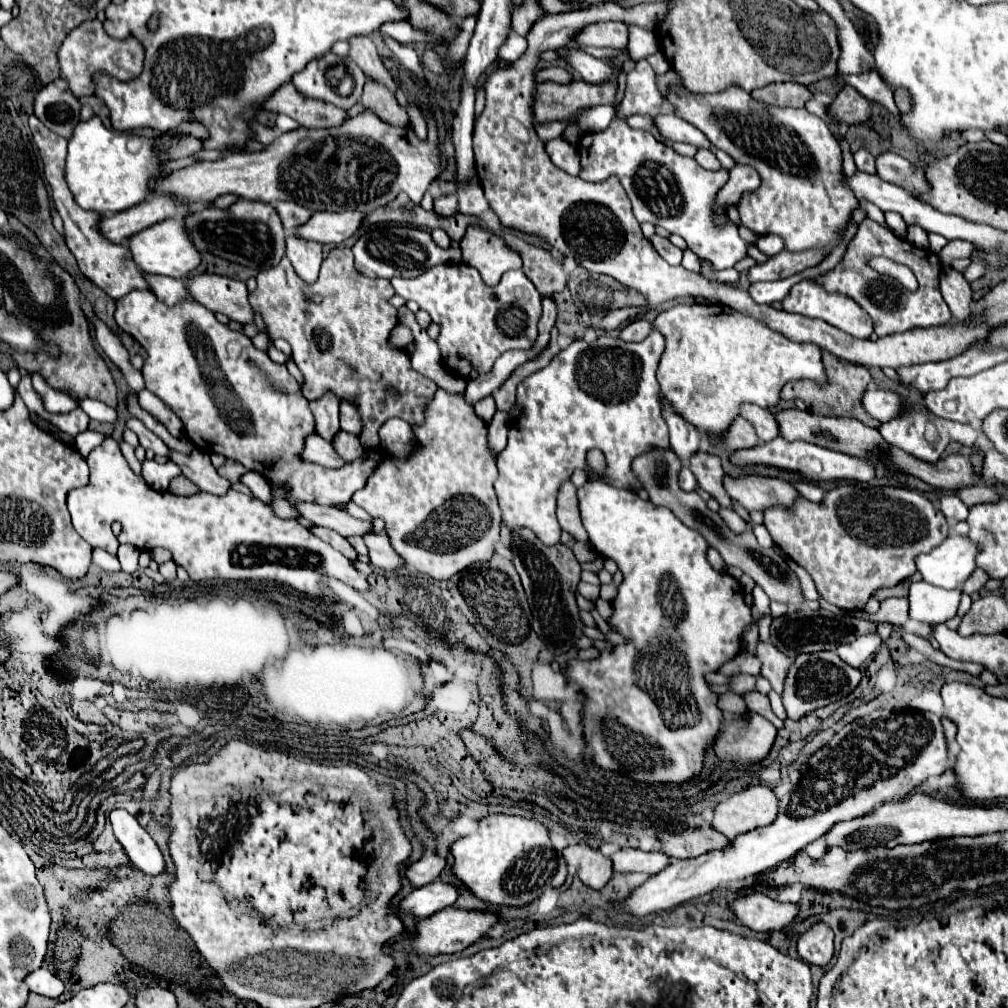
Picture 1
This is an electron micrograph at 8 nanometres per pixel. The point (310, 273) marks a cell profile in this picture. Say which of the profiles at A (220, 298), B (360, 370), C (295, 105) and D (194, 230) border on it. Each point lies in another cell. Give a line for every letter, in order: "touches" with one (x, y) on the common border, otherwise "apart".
A: apart
B: touches (300, 276)
C: apart
D: touches (284, 244)

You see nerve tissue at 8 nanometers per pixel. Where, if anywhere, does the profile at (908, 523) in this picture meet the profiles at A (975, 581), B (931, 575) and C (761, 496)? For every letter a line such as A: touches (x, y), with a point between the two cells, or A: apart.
A: apart
B: touches (929, 551)
C: touches (783, 507)

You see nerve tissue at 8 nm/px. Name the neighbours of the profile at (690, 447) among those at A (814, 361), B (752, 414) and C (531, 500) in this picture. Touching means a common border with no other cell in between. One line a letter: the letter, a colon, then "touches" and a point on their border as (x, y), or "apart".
A: touches (683, 418)
B: apart
C: touches (666, 423)

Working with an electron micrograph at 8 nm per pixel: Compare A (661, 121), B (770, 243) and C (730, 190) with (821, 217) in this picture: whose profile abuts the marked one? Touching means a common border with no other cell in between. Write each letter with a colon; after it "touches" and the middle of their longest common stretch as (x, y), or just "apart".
A: touches (694, 126)
B: touches (777, 236)
C: touches (757, 174)

